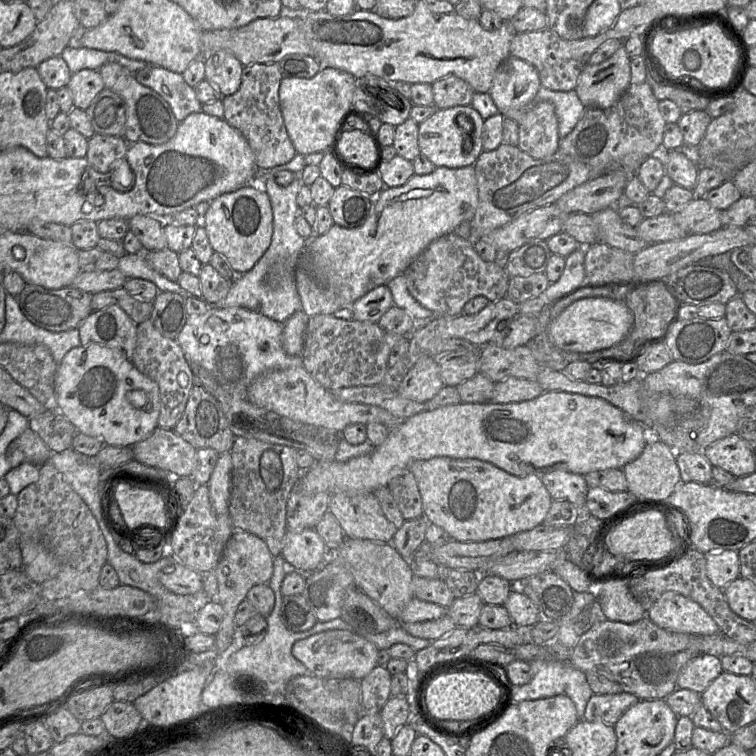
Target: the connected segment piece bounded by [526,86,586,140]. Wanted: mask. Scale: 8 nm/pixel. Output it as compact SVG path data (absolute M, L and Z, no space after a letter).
M541 86L536 96L526 104L526 112L542 101L549 101L555 107L560 140L574 129L586 109L575 90L553 91Z

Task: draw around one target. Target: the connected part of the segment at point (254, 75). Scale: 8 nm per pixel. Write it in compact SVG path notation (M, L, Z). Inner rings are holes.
M254 63L243 67L237 92L222 98L223 119L239 131L252 149L260 170L269 170L290 162L297 152L289 138L279 104L282 74L277 63Z

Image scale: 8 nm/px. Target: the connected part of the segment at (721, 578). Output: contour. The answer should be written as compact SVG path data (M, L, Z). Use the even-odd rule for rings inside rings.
M724 550L706 553L705 556L707 576L716 587L724 589L740 576L738 551Z

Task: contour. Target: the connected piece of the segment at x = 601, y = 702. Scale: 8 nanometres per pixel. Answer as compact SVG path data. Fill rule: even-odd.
M624 691L617 694L594 694L586 705L583 719L580 720L614 725L621 715L638 701L635 695Z

